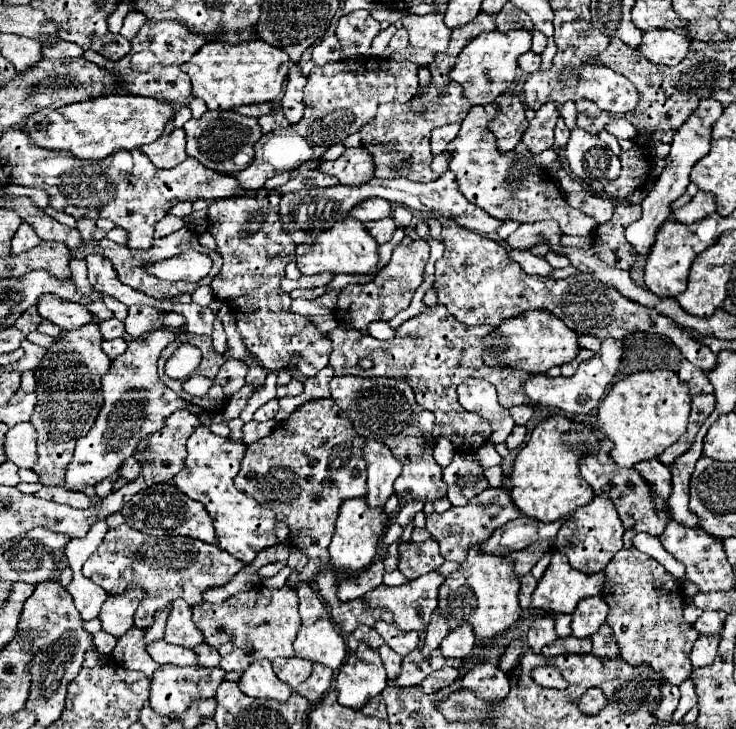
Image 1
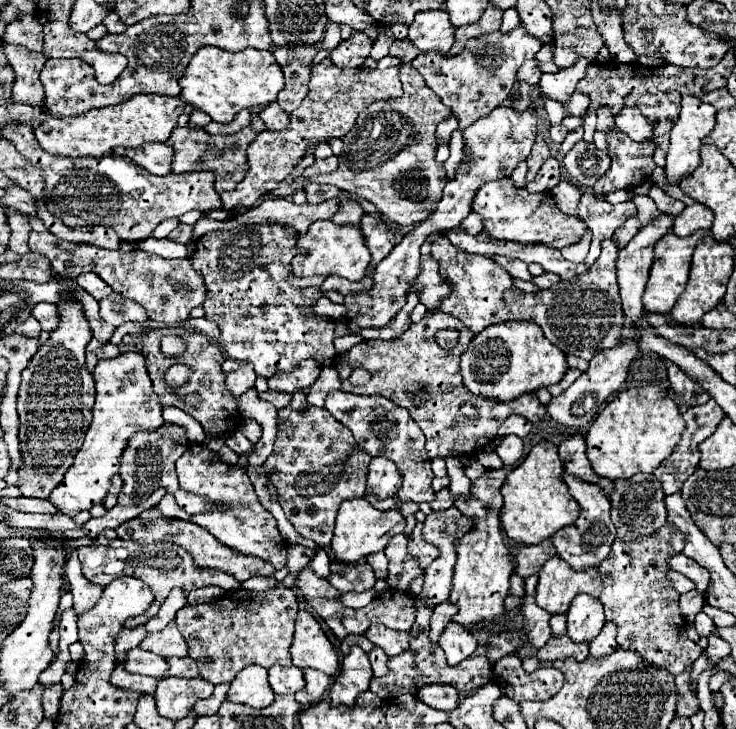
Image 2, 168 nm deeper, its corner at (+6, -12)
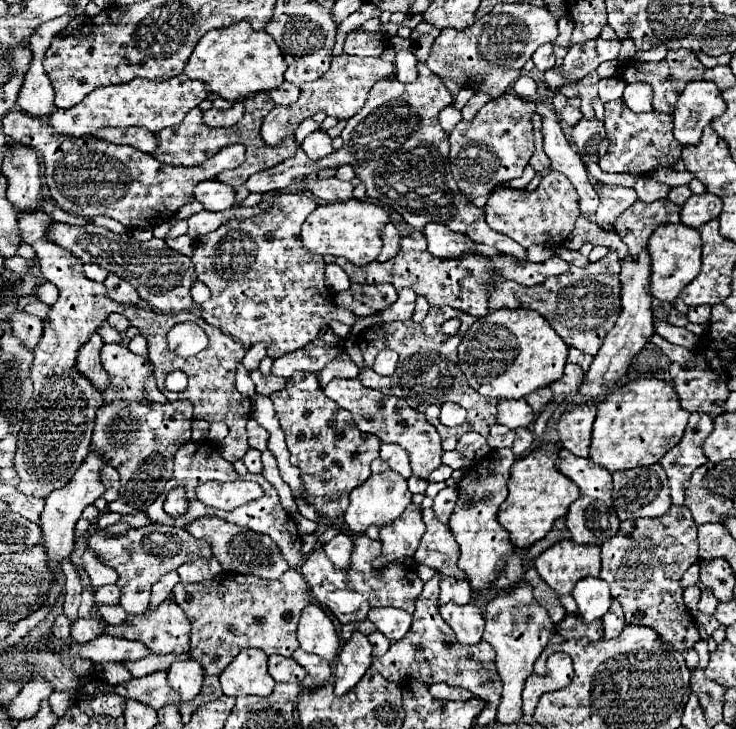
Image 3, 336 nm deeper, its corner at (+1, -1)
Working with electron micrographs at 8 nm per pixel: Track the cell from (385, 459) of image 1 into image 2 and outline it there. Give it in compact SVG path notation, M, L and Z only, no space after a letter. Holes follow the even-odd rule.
M372 458L366 476L366 490L372 490L380 500L394 496L402 484L402 476L388 458Z

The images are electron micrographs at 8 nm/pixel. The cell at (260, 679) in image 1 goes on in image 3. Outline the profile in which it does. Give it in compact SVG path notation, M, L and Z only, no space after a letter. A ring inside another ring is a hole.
M243 649L233 663L219 675L225 695L259 695L273 693L275 681L267 673L267 655L261 649Z

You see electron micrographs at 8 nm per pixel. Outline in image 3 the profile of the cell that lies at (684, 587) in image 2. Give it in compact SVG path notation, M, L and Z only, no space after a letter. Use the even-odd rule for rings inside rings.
M695 563L695 565L691 565L687 571L685 571L685 575L681 577L681 587L685 589L685 587L689 587L689 585L695 585L699 581L699 565Z

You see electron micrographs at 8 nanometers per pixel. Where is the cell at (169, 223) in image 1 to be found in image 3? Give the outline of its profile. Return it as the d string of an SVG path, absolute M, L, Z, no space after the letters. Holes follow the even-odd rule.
M181 235L181 237L175 237L175 239L167 239L167 245L173 251L181 253L181 255L187 255L187 257L193 255L193 239L189 239L187 235Z

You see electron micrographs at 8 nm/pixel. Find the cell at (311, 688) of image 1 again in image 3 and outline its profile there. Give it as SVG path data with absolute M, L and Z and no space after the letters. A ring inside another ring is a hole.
M297 649L297 653L291 655L305 671L307 671L307 677L303 679L303 687L307 689L313 689L313 687L319 687L323 685L329 675L331 675L331 667L325 659L321 659L319 655L313 655L313 653L305 653L303 649Z

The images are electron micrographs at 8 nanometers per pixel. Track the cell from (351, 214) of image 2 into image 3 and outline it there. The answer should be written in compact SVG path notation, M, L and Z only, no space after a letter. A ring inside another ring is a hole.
M337 177L317 179L313 183L303 183L303 189L311 191L315 197L325 201L349 201L353 195L353 185L349 181L339 181Z

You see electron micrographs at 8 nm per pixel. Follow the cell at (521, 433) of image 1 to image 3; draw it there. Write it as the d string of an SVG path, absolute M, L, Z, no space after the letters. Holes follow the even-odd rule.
M517 429L517 437L515 437L515 443L513 443L513 453L515 453L515 457L521 457L521 455L525 455L525 451L531 447L531 443L533 443L533 433L529 431L529 429Z

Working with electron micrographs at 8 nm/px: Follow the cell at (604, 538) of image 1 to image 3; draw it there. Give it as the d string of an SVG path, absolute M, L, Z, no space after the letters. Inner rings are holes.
M559 449L559 457L557 457L555 467L565 477L569 477L571 481L575 481L577 487L579 487L579 491L581 491L579 499L571 505L571 509L567 513L567 527L569 527L569 531L573 535L571 539L575 543L581 543L581 545L583 543L603 545L619 529L619 519L617 519L617 513L613 509L613 505L611 505L611 489L613 489L611 473L605 467L599 467L597 463L593 463L591 459L575 457L567 449Z

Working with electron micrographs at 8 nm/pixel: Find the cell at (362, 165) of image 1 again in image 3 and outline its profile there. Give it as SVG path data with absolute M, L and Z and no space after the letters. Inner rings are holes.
M313 131L313 133L309 133L309 135L303 139L301 147L303 147L305 155L307 155L309 159L315 159L315 161L317 161L317 159L323 159L323 157L329 155L329 153L333 153L331 137L329 137L325 131Z

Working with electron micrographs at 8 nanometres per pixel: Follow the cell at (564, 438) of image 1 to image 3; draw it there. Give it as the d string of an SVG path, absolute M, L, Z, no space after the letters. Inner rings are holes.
M541 445L533 449L529 455L517 459L511 467L511 477L507 483L509 495L499 507L497 521L509 533L509 541L513 543L513 547L527 549L535 541L543 539L551 531L553 523L559 517L567 515L569 505L579 497L577 485L557 471L555 467L557 453L559 449L555 445Z

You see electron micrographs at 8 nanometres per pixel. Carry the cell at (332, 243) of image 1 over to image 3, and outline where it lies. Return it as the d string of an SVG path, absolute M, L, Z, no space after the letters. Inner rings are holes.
M349 199L345 203L319 205L303 223L301 241L309 253L347 257L353 265L367 265L381 251L381 229L391 221L389 213L369 201Z

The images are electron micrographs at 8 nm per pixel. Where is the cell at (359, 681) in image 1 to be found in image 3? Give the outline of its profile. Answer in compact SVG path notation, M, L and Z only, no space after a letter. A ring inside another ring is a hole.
M359 631L353 633L353 637L341 647L335 663L335 695L345 695L351 691L359 679L365 675L365 671L371 667L373 655L371 645L367 637Z

